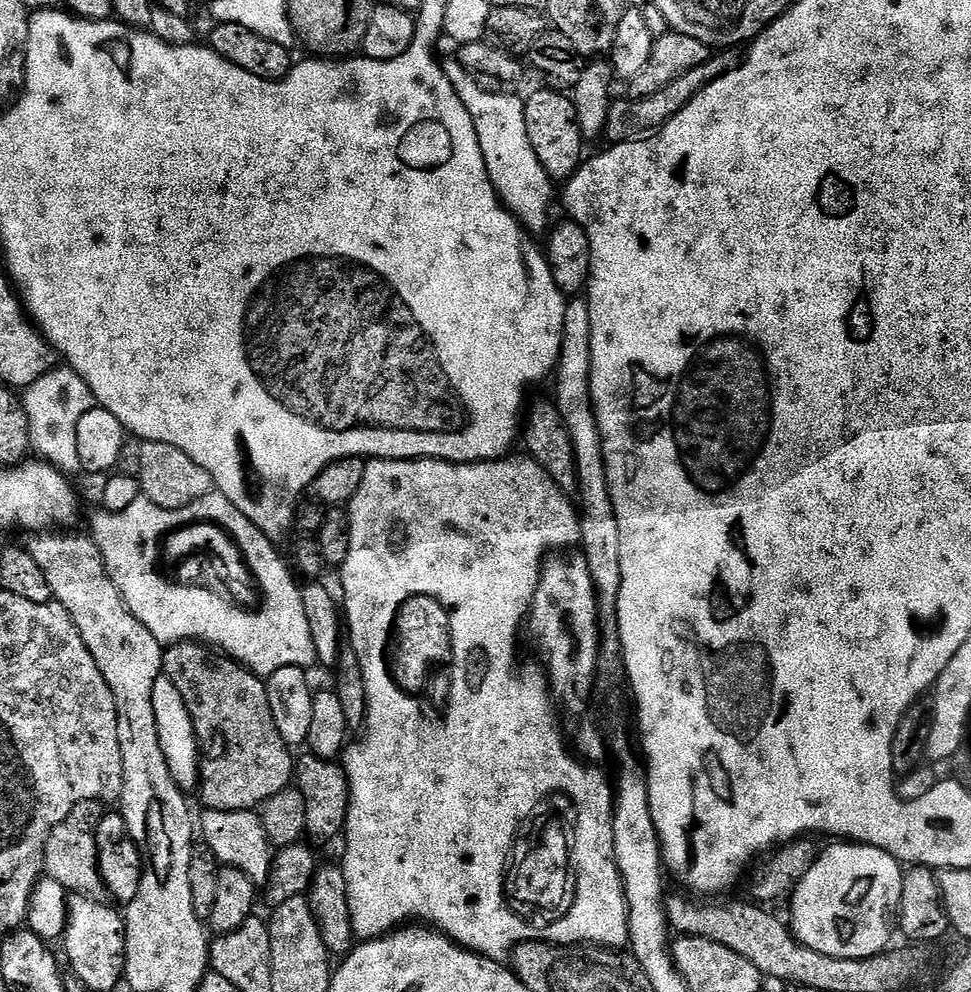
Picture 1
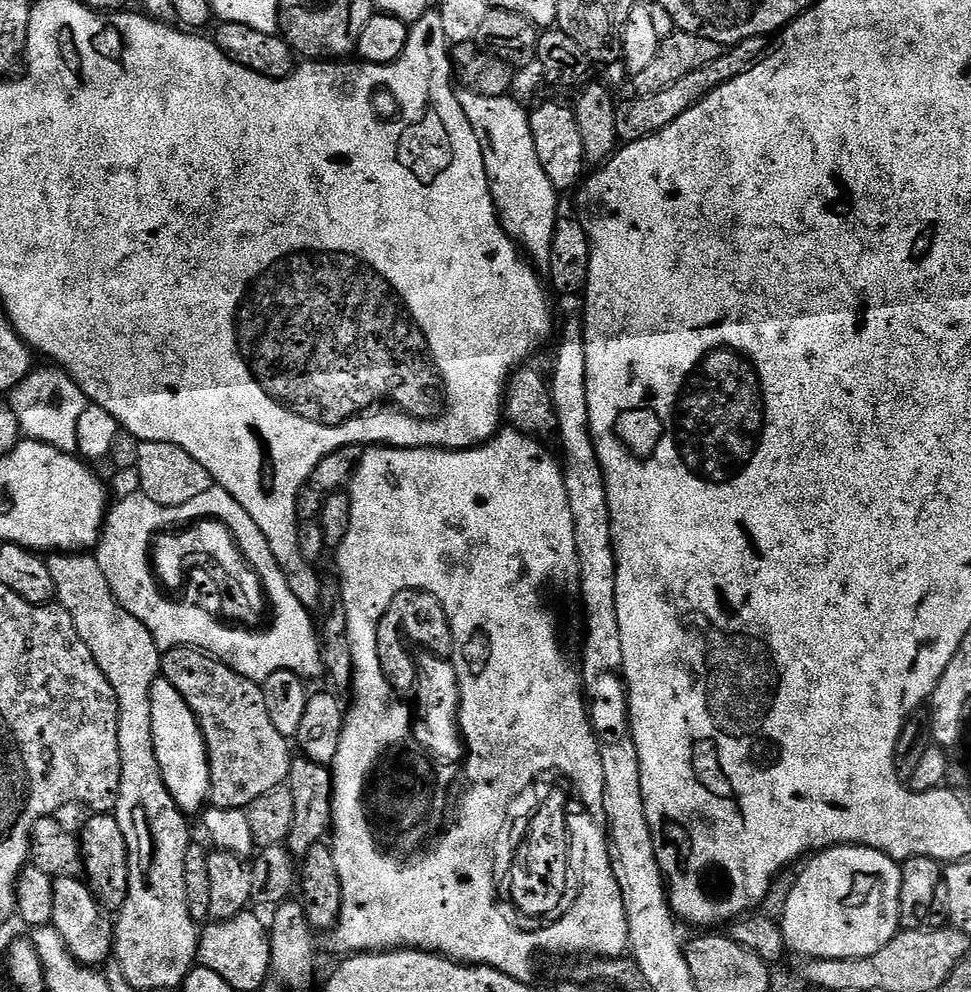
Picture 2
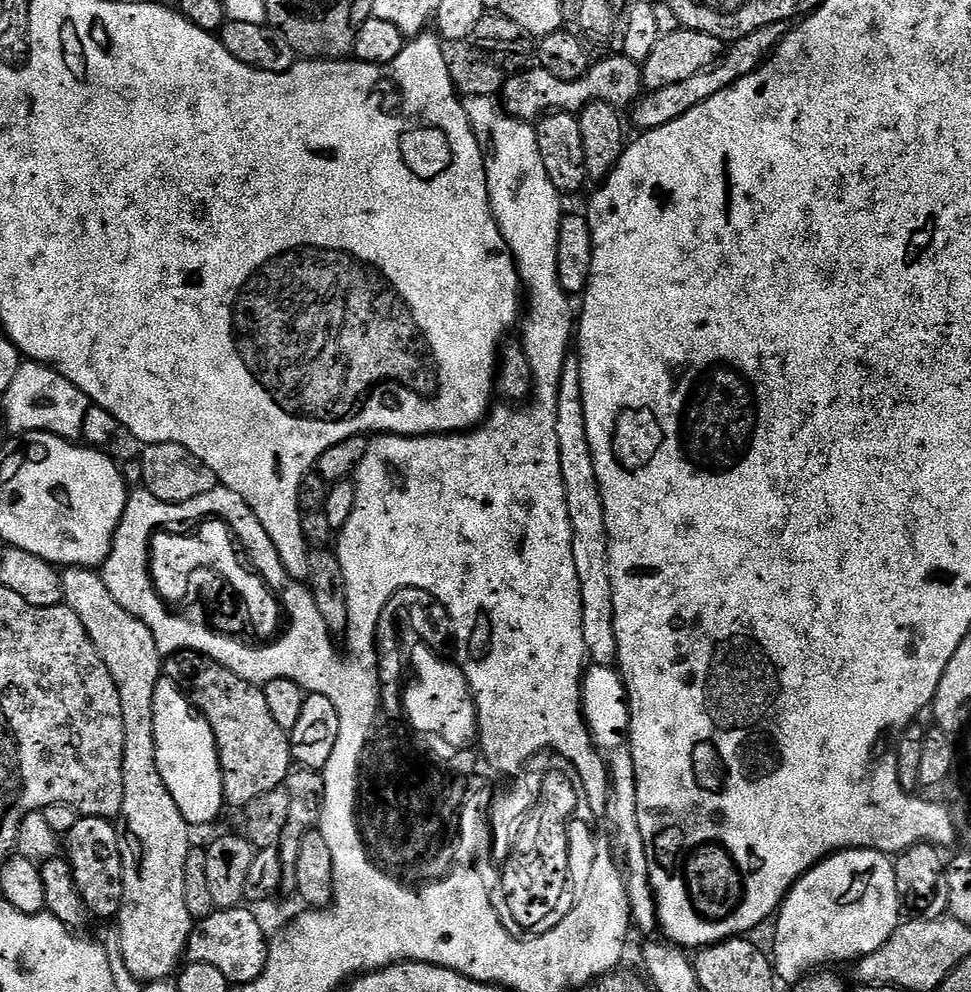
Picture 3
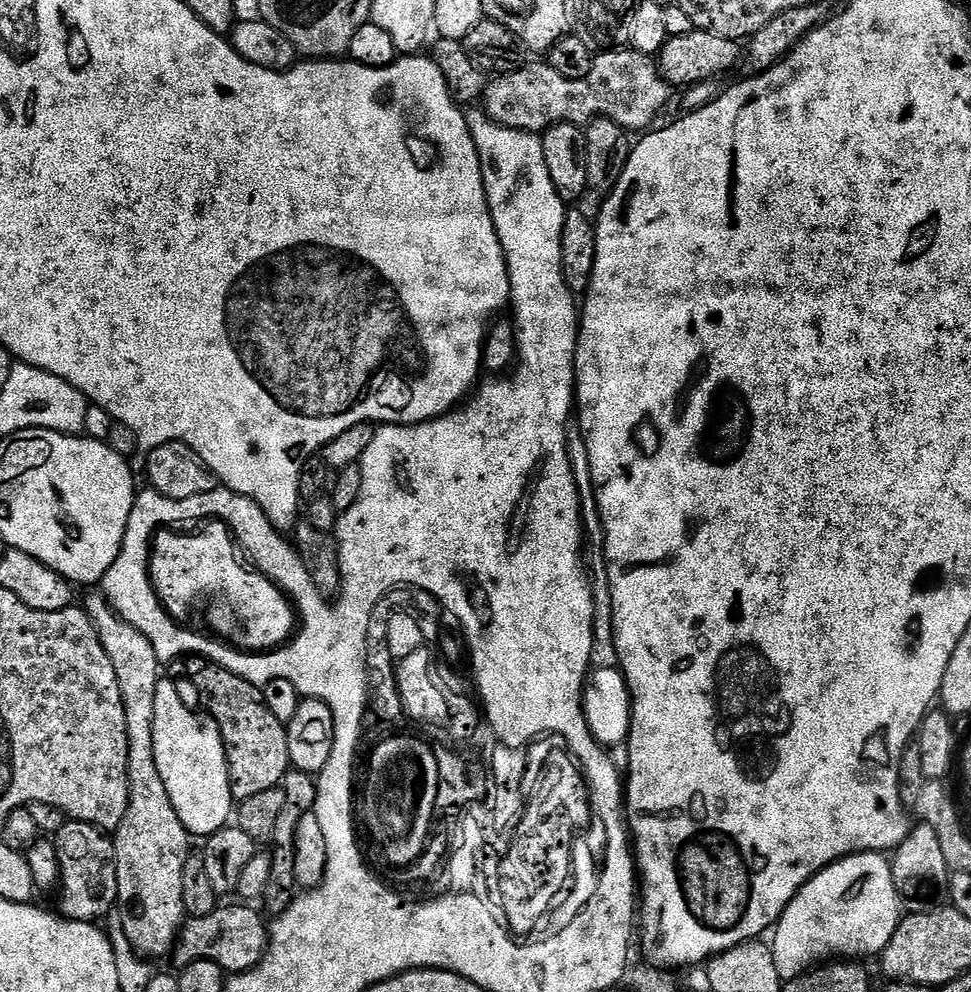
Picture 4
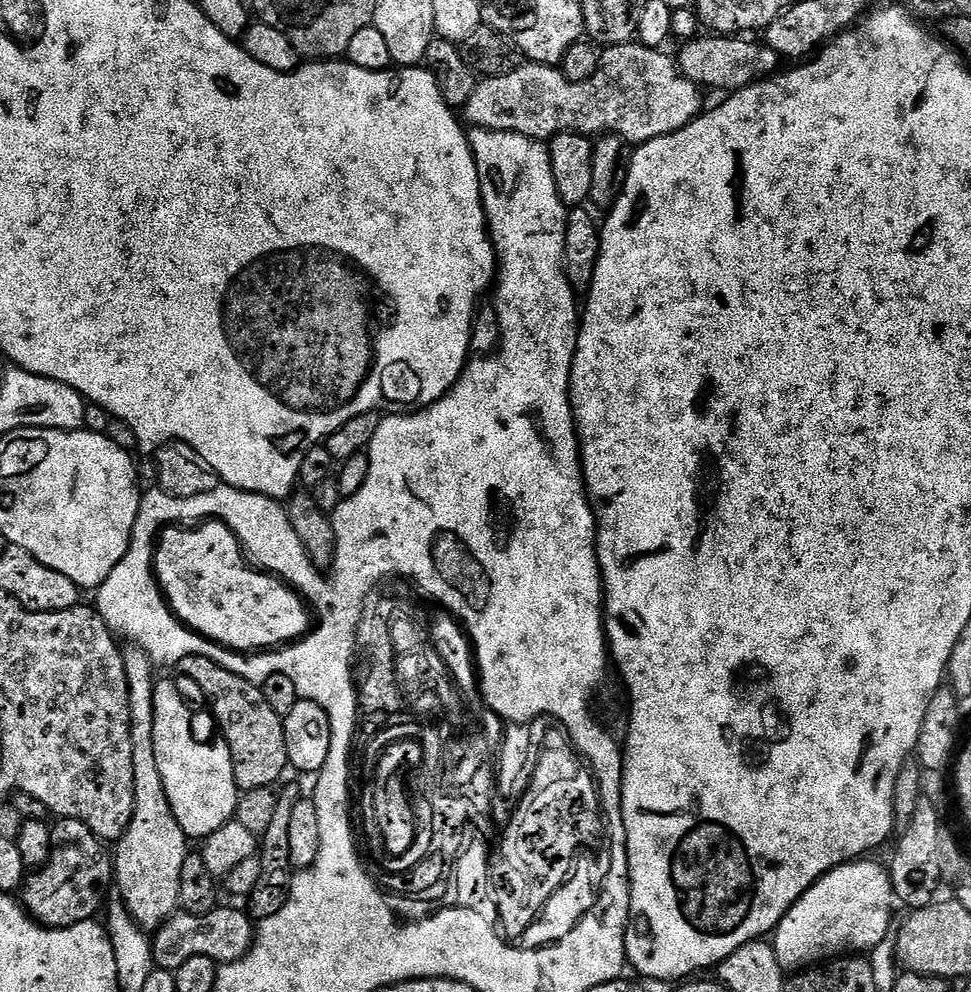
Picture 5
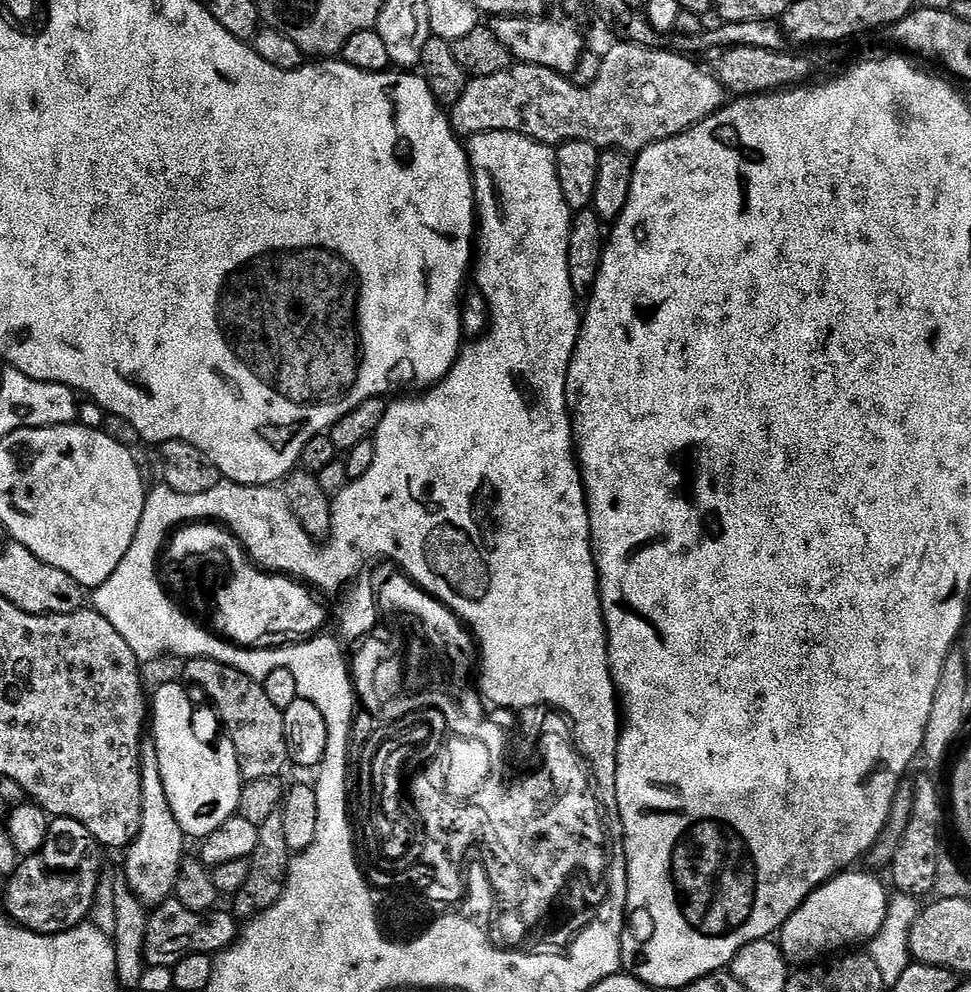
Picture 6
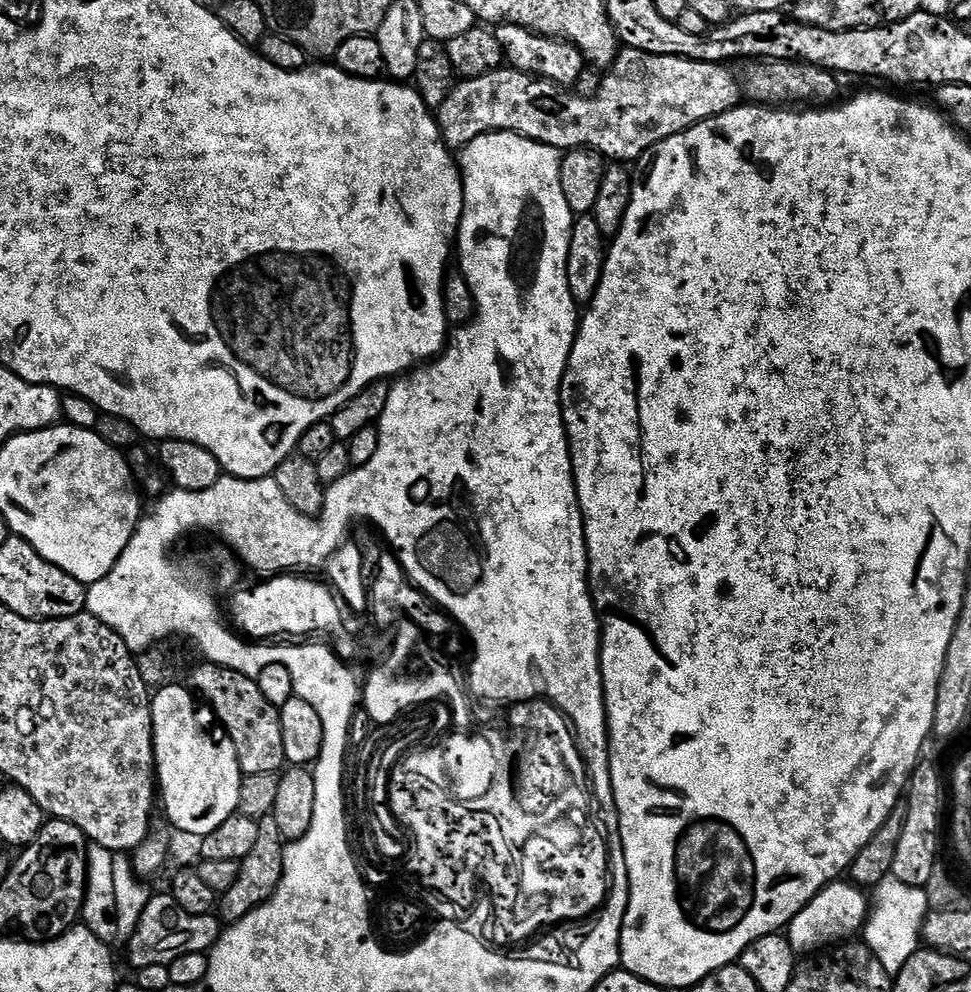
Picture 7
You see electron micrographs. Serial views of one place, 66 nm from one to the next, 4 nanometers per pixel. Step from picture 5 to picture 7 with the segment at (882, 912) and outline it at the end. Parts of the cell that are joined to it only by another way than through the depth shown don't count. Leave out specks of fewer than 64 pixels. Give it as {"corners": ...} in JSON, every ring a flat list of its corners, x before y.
{"corners":[[837,882,823,888,787,926,786,935,793,950,798,954,816,954,855,937,852,935,864,928,869,917,870,900,864,896,867,896,865,889,851,882]]}

